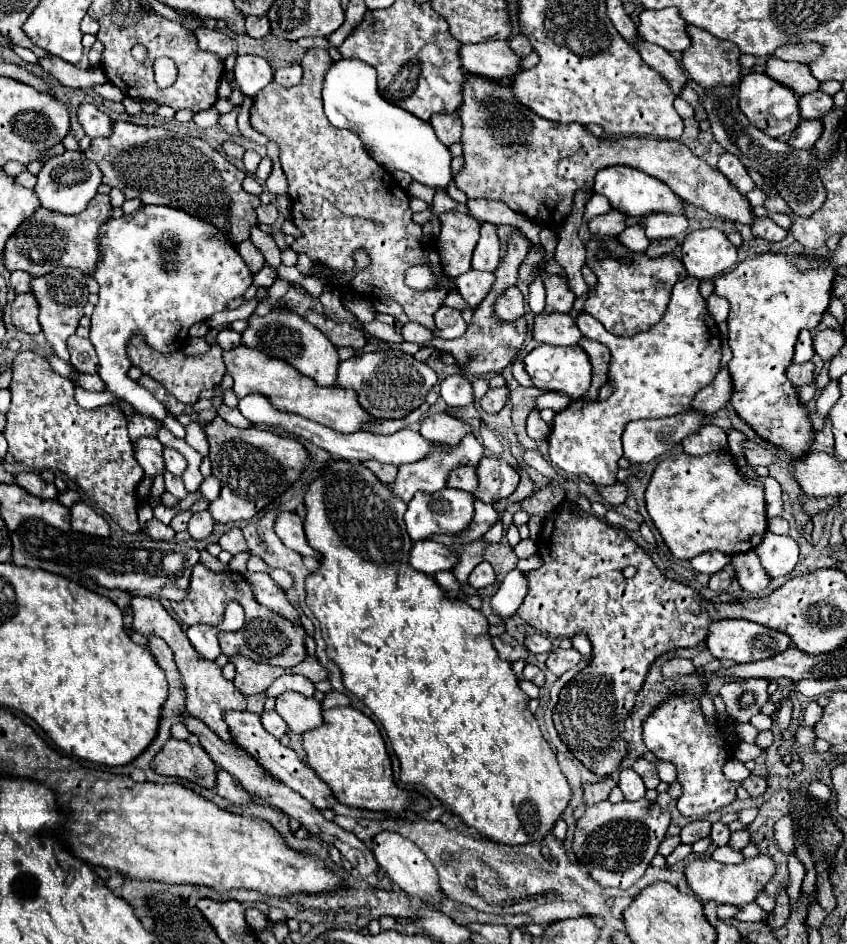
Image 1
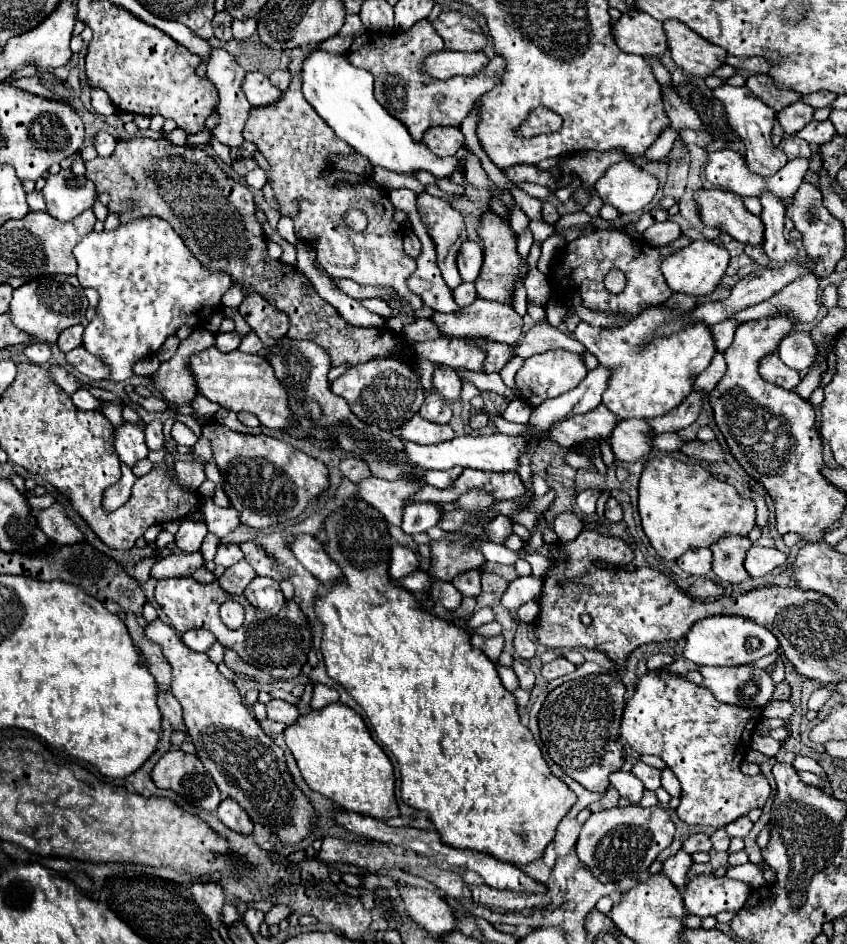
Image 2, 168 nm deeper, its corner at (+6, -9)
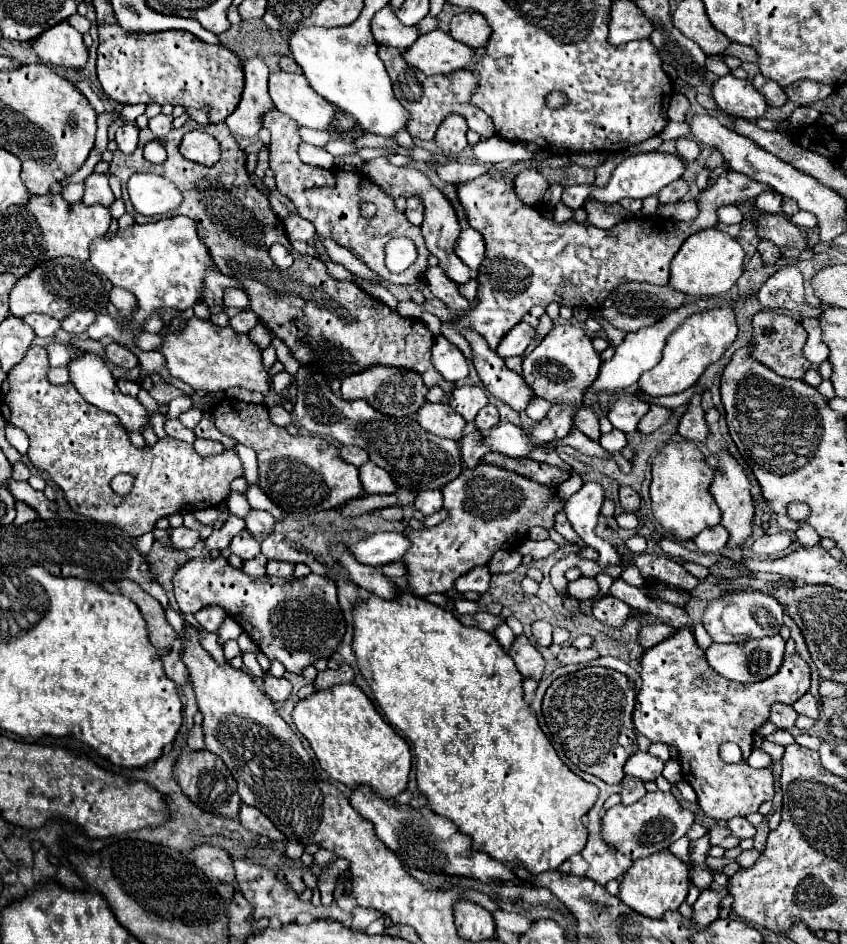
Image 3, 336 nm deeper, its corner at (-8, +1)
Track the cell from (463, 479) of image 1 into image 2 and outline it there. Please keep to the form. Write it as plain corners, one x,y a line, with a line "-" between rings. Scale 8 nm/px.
450,468
450,470
428,470
424,472
424,480
436,488
448,488
464,468

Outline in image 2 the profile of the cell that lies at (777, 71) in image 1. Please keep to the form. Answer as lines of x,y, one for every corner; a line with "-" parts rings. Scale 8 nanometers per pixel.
754,74
746,80
746,88
760,98
766,106
774,108
774,112
780,112
782,108
786,108
788,104
794,104
800,100
798,94
790,92
790,90
780,90
766,74

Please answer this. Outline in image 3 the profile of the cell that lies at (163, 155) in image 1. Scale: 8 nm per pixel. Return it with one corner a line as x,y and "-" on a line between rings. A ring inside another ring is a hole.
224,122
212,124
208,128
208,134
222,142
222,156
214,166
188,162
182,156
180,144
184,134
186,128
178,128
164,138
156,138
150,128
144,128
140,130
140,144
134,154
124,154
120,150
114,152
108,174
120,178
122,200
132,216
136,210
126,192
126,182
132,174
152,172
172,180
184,196
180,214
196,222
198,236
208,246
218,270
226,276
238,278
244,284
250,296
250,310
268,322
274,334
292,350
298,362
320,366
320,372
328,378
344,378
372,364
410,368
422,374
428,388
438,384
444,392
454,390
454,382
446,382
440,372
432,368
430,350
434,336
422,320
402,318
396,310
392,312
386,304
368,296
356,284
334,280
328,276
318,258
298,254
290,246
284,232
284,222
270,210
268,198
250,182
244,168
246,154
240,150
236,138
230,134
-
152,140
158,140
166,148
166,162
152,164
144,158
144,146
-
276,242
286,246
294,256
294,264
286,270
278,268
268,256
270,246
-
294,320
300,320
300,324
292,324

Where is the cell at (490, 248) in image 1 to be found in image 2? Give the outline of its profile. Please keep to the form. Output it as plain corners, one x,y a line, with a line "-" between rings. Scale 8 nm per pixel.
464,242
456,256
458,272
464,282
474,282
482,268
482,248
476,242

